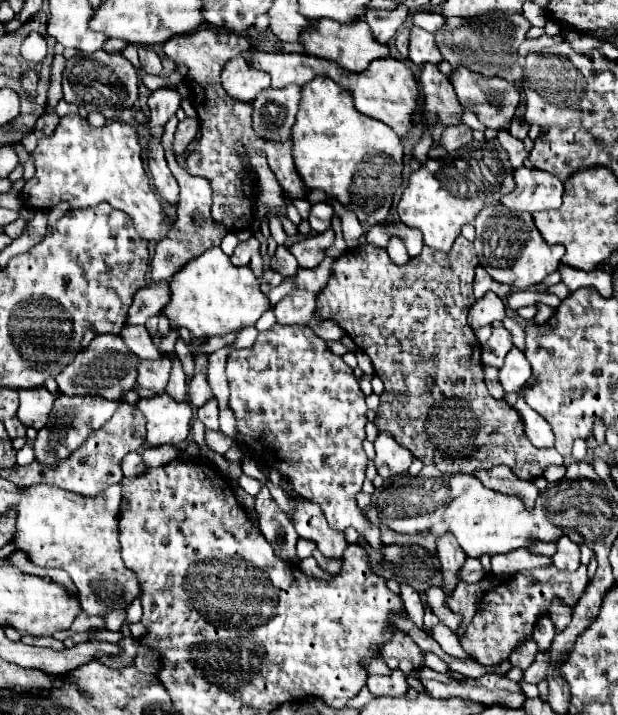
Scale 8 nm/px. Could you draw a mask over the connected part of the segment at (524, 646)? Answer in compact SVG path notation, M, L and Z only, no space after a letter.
M528 638L510 654L510 664L526 670L534 662L534 654L536 652L538 652L538 646L536 646L534 638Z

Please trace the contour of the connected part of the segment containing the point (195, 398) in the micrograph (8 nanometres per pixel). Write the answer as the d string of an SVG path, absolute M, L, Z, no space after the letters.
M204 372L194 374L194 378L190 380L190 384L188 384L188 398L190 398L190 402L192 402L196 408L204 406L208 400L214 398L212 388L210 388L208 378L206 378Z

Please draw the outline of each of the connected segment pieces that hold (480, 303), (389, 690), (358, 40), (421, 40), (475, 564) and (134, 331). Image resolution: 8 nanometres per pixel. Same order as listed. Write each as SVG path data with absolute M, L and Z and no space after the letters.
M494 292L484 294L468 310L468 322L470 322L472 330L478 330L478 328L482 328L490 322L496 322L496 320L504 320L504 316L506 316L506 306Z
M400 668L392 670L388 676L368 676L366 686L374 696L398 696L408 690L406 676Z
M322 18L322 20L314 22L314 24L316 24L314 30L310 34L306 34L306 38L302 38L302 46L306 48L306 52L316 56L316 58L332 60L332 62L344 66L350 72L364 72L372 60L390 58L392 56L390 48L386 44L380 44L372 36L372 30L370 30L370 26L364 20L352 22L352 24L340 24L336 20Z
M416 26L410 30L410 52L408 52L408 60L414 62L420 68L424 64L438 66L442 62L442 54L440 54L440 50L434 44L432 32L420 30Z
M470 556L466 558L464 566L462 566L460 572L458 572L460 582L466 582L466 584L474 584L474 582L482 580L482 578L488 576L488 574L490 574L490 570L486 570L486 568L480 564L478 558L470 558Z
M124 326L120 332L120 338L124 340L128 352L140 356L140 358L160 358L156 352L156 346L150 340L150 334L144 326Z

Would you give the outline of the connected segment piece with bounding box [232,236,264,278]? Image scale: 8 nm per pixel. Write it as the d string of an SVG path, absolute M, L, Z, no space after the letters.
M252 236L246 242L238 244L234 254L232 254L232 262L236 266L250 266L252 272L260 278L264 272L264 260L260 256L260 242Z

